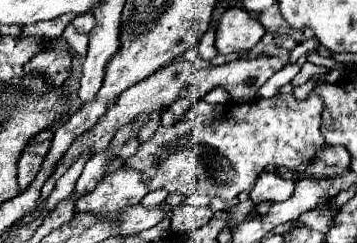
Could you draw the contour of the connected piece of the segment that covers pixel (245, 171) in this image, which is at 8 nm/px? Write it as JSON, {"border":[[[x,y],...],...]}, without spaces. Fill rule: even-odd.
{"border":[[[284,84],[274,98],[260,98],[246,106],[238,104],[208,104],[204,100],[192,104],[186,116],[176,122],[174,126],[158,126],[152,138],[140,142],[136,154],[124,160],[126,168],[134,168],[142,174],[142,182],[150,190],[164,188],[166,192],[178,192],[182,196],[204,194],[204,196],[218,196],[222,200],[232,200],[240,192],[250,192],[254,182],[266,166],[286,166],[286,168],[300,168],[324,146],[324,138],[320,132],[322,122],[322,98],[310,92],[304,100],[296,100],[294,84]]]}

